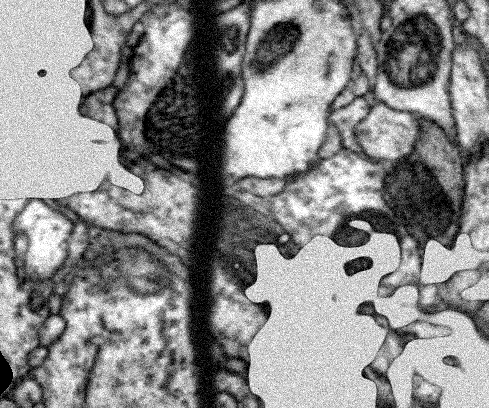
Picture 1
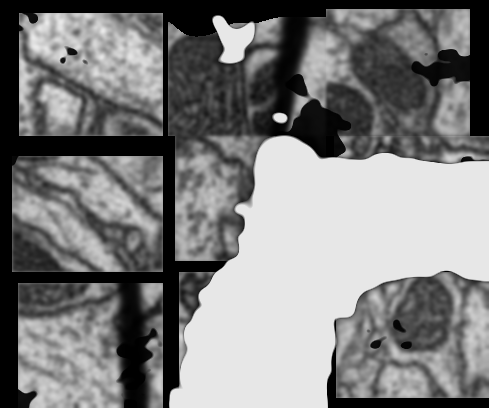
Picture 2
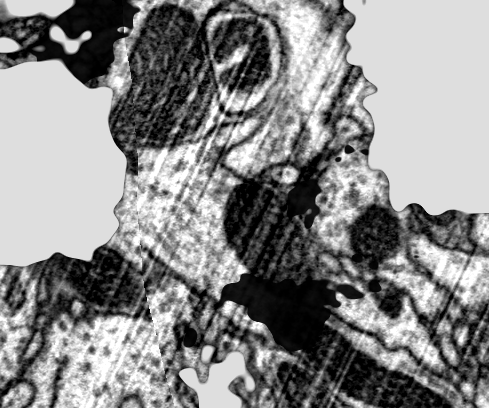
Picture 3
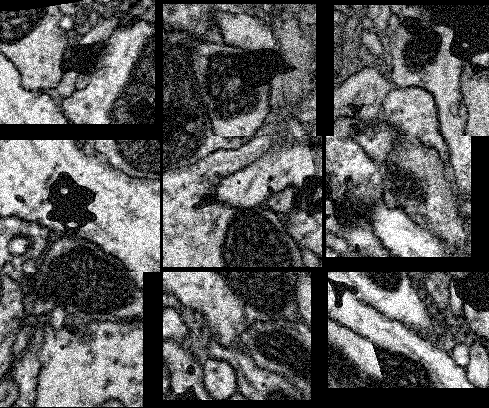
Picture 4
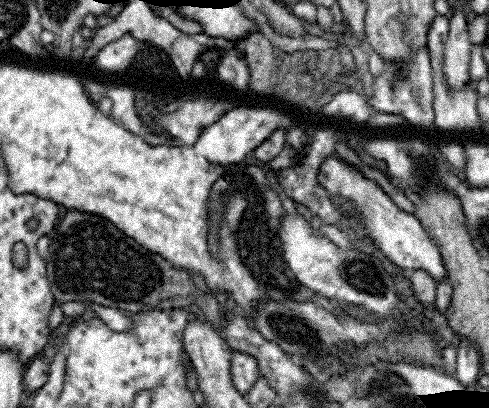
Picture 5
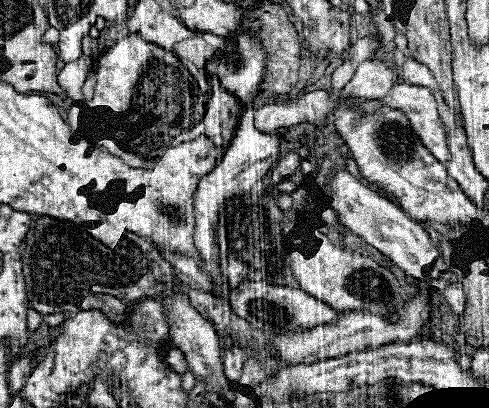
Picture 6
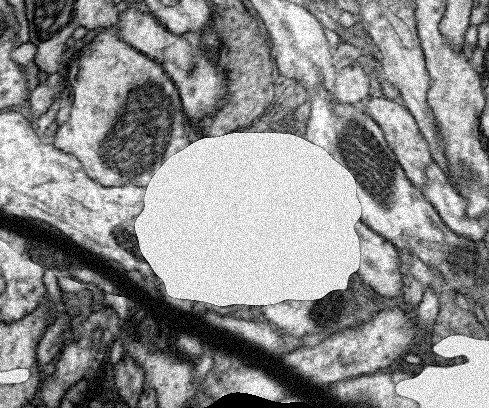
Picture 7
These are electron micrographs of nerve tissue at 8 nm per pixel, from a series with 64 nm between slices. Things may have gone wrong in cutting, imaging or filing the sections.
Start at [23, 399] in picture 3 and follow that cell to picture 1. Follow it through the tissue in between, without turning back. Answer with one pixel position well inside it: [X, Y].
[30, 392]

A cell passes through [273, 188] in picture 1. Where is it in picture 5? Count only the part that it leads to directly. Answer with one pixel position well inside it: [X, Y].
[270, 149]

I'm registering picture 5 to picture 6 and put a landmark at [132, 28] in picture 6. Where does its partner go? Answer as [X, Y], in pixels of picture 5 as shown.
[121, 31]

